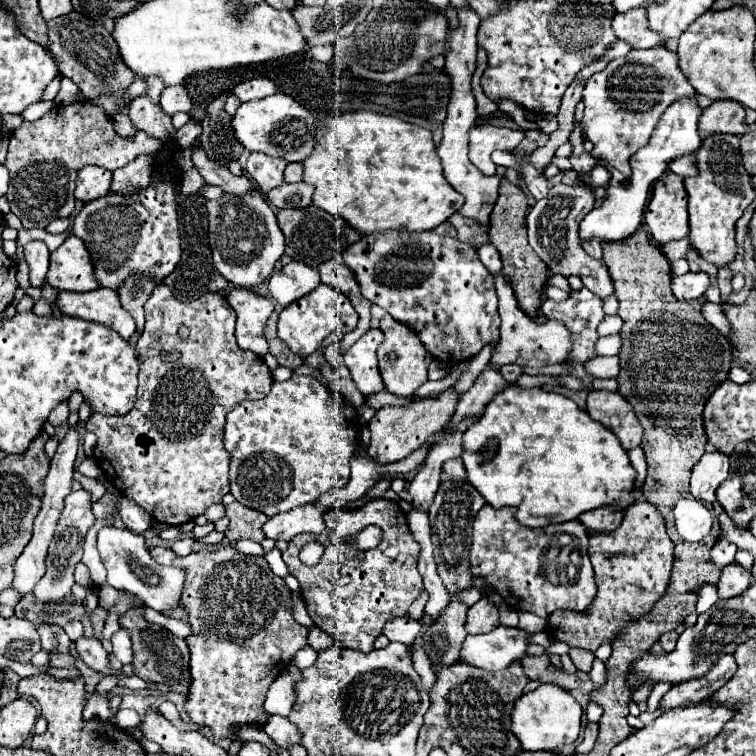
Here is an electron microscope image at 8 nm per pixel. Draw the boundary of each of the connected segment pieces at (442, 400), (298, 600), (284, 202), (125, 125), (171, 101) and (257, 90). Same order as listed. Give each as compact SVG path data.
M448 388L438 398L414 398L406 406L384 406L384 408L380 408L372 416L372 420L368 422L368 428L372 434L368 454L374 460L384 462L384 464L386 462L398 462L398 460L410 456L412 452L422 448L422 444L432 434L436 434L444 428L444 424L452 418L458 400L460 400L460 394L454 388Z
M298 592L292 594L292 600L294 600L294 610L292 610L292 616L298 624L306 626L306 628L314 628L314 622L308 618L308 612L306 612L306 606L304 606L304 600Z
M282 184L274 190L270 190L266 194L266 198L276 208L306 208L306 206L310 206L310 194L304 194L304 200L300 194L300 200L298 200L298 194L296 194L294 186L290 186L290 184Z
M118 113L113 116L113 124L116 132L123 138L132 138L137 132L127 114Z
M170 86L162 90L160 96L160 106L166 114L174 114L174 112L190 112L192 108L192 100L186 92L184 86Z
M266 78L246 80L246 82L240 82L234 88L234 94L240 98L240 102L250 102L250 100L266 98L266 96L276 94L276 92L278 92L278 86L272 80L266 80Z

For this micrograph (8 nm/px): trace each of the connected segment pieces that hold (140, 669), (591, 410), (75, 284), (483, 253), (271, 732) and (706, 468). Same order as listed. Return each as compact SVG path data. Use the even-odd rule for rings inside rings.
M130 608L126 614L120 616L120 628L124 628L132 638L134 648L134 670L142 680L154 680L172 688L172 692L188 696L190 692L190 650L188 644L168 632L158 624L150 624L144 618L144 608Z
M592 390L588 394L586 410L596 422L608 426L618 436L624 450L632 450L640 446L642 426L632 406L626 402L626 398L620 392Z
M70 234L60 248L50 254L50 270L44 282L56 290L90 292L98 288L90 254L80 238Z
M486 242L486 244L482 244L482 246L478 248L478 258L482 260L482 264L484 264L492 274L494 274L494 272L498 272L498 270L502 268L500 254L498 254L496 246L494 246L494 244L490 244L490 242Z
M270 716L270 722L266 722L264 732L284 750L288 750L294 744L300 744L302 734L296 730L294 724L290 724L288 718L284 716Z
M722 452L704 454L700 462L692 470L690 492L694 498L714 504L716 502L716 488L728 478L728 456Z

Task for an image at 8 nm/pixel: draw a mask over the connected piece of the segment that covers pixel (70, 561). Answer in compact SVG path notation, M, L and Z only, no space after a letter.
M78 490L66 496L62 516L56 524L54 538L50 542L50 550L46 556L46 574L42 580L34 586L34 596L42 602L46 602L46 594L68 594L70 588L74 586L74 568L82 558L82 548L84 548L84 536L94 524L94 514L92 514L92 500L90 492Z

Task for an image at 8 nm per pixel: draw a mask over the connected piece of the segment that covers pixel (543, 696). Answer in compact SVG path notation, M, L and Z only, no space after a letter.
M542 684L534 692L524 694L514 704L512 732L520 740L522 750L532 750L532 752L558 750L564 744L576 742L580 734L580 718L582 718L582 706L568 690L562 690L556 684Z

